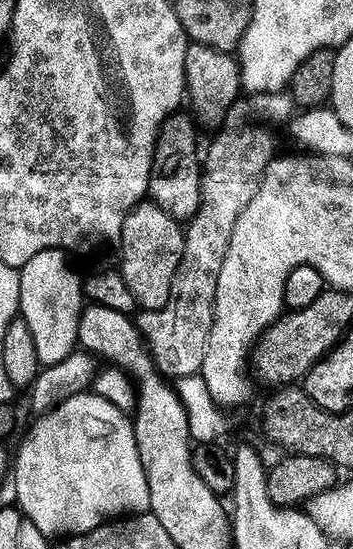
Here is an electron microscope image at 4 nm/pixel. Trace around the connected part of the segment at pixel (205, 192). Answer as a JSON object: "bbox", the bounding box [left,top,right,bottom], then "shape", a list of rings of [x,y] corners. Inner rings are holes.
{"bbox":[137,91,293,380],"shape":[[[264,91],[262,93],[251,93],[246,97],[236,99],[235,104],[229,109],[225,121],[214,132],[215,140],[208,147],[205,147],[205,154],[201,159],[201,197],[199,208],[194,217],[186,224],[183,237],[183,256],[181,257],[173,285],[169,293],[169,301],[160,311],[140,310],[137,315],[137,326],[147,344],[147,352],[155,363],[155,369],[160,375],[168,380],[187,379],[190,375],[198,376],[203,369],[203,358],[205,357],[205,345],[211,321],[213,319],[213,301],[215,300],[215,286],[217,285],[217,273],[221,267],[223,254],[227,248],[227,242],[231,236],[231,230],[235,224],[235,218],[239,211],[257,193],[259,183],[263,180],[265,169],[270,165],[271,160],[276,158],[275,135],[263,123],[286,124],[292,118],[293,100],[290,94],[283,91]]]}

